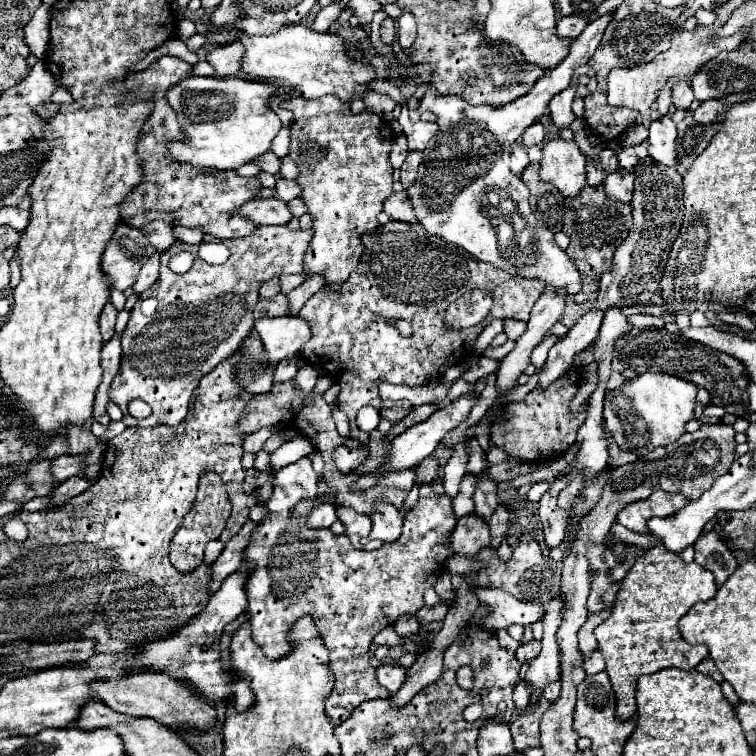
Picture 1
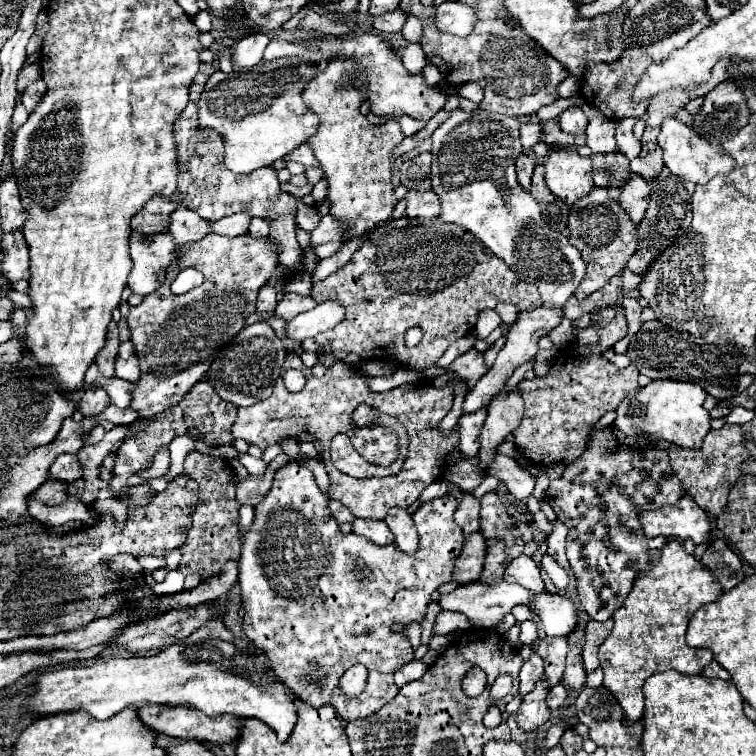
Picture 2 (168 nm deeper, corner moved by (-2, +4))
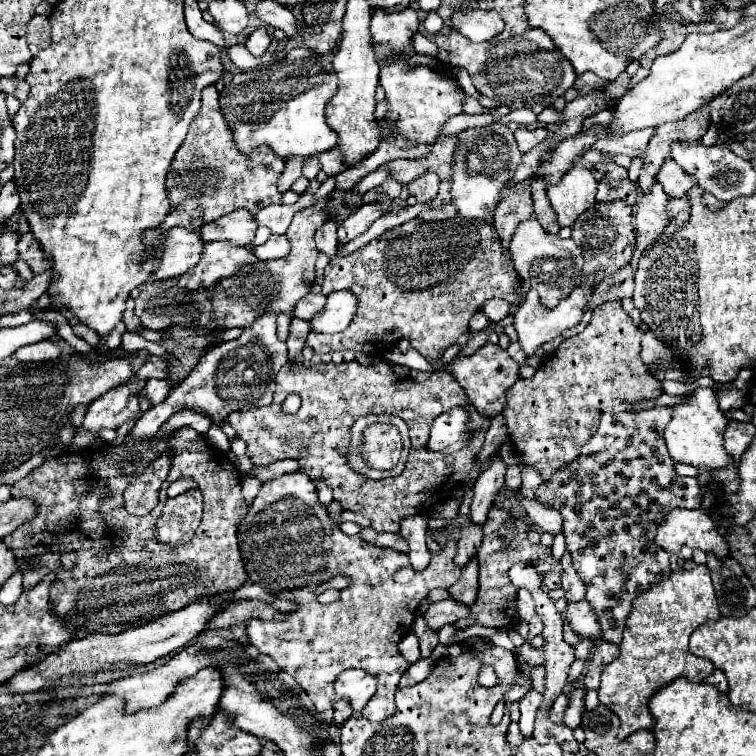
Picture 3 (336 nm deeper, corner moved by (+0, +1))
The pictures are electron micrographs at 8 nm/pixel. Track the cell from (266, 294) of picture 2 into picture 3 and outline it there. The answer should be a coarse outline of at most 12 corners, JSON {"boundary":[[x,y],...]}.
{"boundary":[[275,313],[209,349],[129,431],[151,439],[181,409],[215,421],[271,405],[287,347]]}

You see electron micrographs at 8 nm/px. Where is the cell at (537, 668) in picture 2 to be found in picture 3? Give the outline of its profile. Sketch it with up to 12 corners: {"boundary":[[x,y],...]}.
{"boundary":[[529,689],[519,699],[523,735],[533,733],[535,713],[543,695],[537,689]]}

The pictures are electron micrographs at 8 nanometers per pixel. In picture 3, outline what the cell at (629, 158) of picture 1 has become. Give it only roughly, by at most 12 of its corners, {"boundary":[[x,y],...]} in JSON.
{"boundary":[[673,159],[655,181],[669,197],[683,197],[697,185]]}

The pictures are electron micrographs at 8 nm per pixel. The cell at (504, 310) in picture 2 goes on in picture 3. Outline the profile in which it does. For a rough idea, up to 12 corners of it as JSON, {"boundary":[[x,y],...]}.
{"boundary":[[487,301],[483,313],[493,321],[503,321],[511,313],[511,303]]}

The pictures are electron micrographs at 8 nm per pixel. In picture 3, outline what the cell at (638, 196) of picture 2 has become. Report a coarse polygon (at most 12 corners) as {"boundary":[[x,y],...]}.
{"boundary":[[659,183],[639,195],[631,269],[667,227],[669,195]]}

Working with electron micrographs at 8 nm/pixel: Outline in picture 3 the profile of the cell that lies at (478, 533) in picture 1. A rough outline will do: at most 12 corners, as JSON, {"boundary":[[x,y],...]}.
{"boundary":[[477,557],[449,587],[455,601],[473,605],[477,599]]}

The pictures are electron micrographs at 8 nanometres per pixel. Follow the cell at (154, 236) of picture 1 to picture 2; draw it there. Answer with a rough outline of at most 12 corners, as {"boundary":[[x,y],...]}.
{"boundary":[[175,210],[167,232],[177,244],[211,234],[211,222],[193,210]]}

